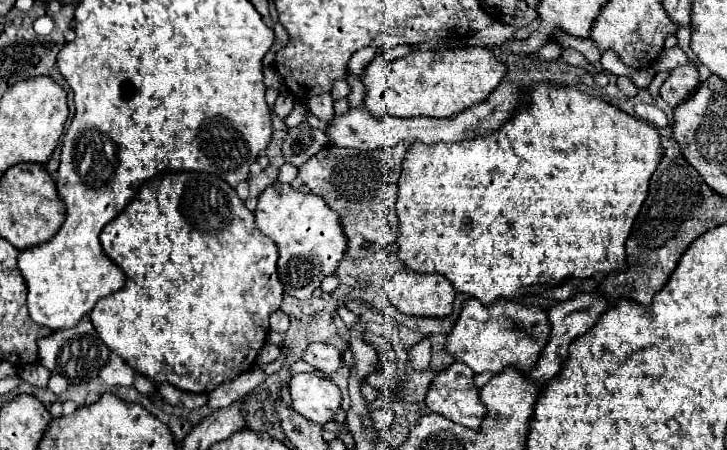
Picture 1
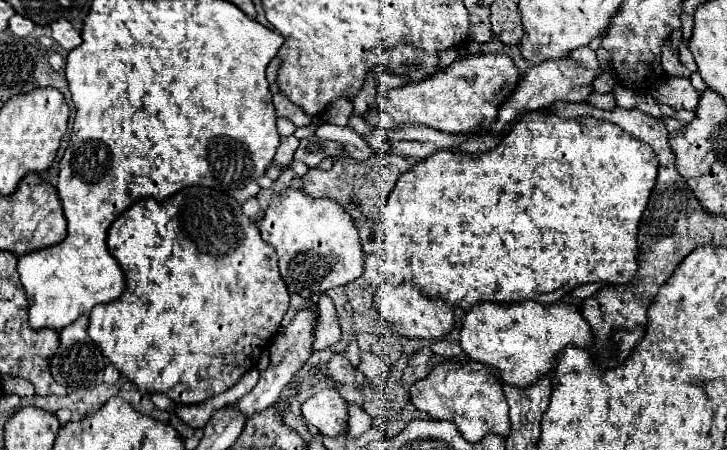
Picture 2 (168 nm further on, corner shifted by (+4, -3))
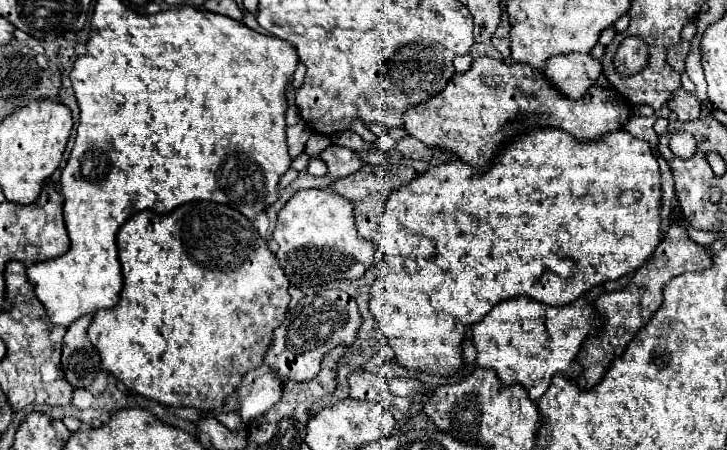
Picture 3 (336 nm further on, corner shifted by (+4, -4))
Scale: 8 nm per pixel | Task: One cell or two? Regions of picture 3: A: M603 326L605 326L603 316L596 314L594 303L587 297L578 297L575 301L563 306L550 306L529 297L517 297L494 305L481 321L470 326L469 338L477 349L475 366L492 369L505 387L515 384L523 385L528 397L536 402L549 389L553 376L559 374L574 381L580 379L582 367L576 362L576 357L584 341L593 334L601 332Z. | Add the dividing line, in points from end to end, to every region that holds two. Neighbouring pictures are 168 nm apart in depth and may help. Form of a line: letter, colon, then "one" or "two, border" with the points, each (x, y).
A: one

